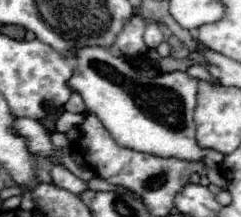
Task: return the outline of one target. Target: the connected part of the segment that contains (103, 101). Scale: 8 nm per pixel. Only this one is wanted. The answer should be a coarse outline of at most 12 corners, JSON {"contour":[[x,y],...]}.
{"contour":[[104,47],[76,49],[68,87],[118,145],[160,157],[196,143],[198,79],[142,77]]}

